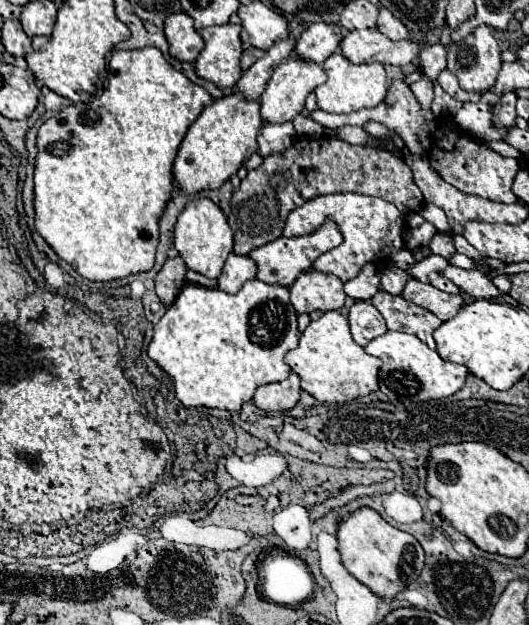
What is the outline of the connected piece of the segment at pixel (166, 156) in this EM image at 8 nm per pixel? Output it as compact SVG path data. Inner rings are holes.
M157 47L115 51L109 61L109 87L91 103L69 105L47 119L37 137L35 227L81 277L111 281L149 271L159 245L159 221L175 189L173 163L187 129L213 97L171 67Z

